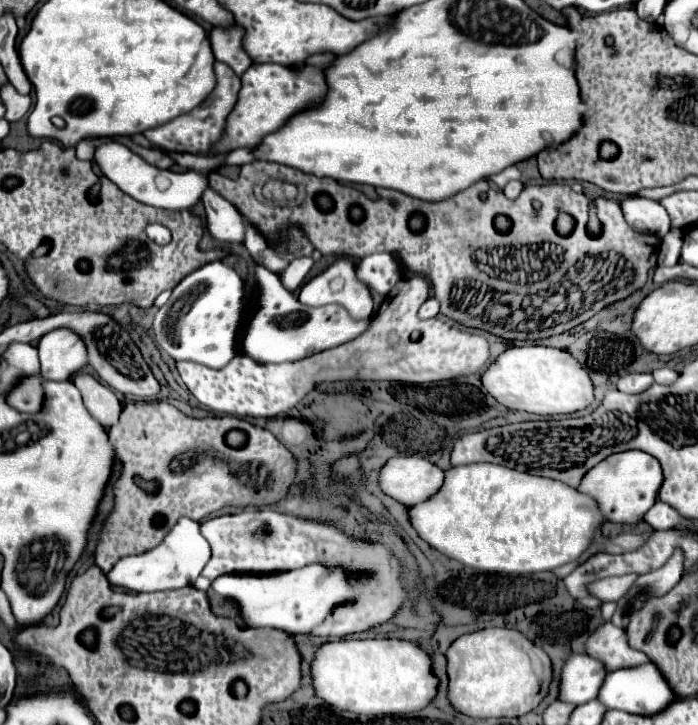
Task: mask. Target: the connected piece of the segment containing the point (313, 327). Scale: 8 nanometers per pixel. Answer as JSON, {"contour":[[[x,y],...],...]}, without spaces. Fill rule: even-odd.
{"contour":[[[257,267],[257,271],[259,275],[255,279],[259,285],[259,309],[249,321],[249,327],[243,339],[243,351],[259,363],[283,363],[283,361],[309,357],[313,353],[331,349],[335,345],[341,345],[359,337],[371,325],[371,319],[353,321],[345,311],[345,307],[341,305],[325,305],[325,307],[301,305],[281,285],[275,273],[271,273],[265,267]]]}

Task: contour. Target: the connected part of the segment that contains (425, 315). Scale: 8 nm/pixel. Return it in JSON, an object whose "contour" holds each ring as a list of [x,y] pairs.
{"contour":[[[435,297],[427,299],[427,301],[423,303],[423,307],[421,307],[419,315],[421,315],[421,319],[429,319],[429,317],[437,317],[437,315],[439,315],[439,301],[437,301]]]}

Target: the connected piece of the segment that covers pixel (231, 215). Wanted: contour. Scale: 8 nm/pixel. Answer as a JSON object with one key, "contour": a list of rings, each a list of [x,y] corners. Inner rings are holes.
{"contour":[[[207,187],[207,195],[203,195],[203,205],[207,213],[207,229],[217,241],[231,245],[243,241],[245,225],[237,209],[227,199],[221,199],[221,195]]]}

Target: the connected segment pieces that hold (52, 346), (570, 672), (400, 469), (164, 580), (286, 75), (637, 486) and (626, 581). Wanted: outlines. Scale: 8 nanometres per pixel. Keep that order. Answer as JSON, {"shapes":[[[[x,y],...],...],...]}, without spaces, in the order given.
{"shapes":[[[[67,327],[49,331],[39,341],[39,375],[21,379],[21,385],[43,385],[43,381],[65,381],[87,365],[87,347],[81,335]]],[[[571,655],[561,673],[561,701],[583,705],[599,695],[599,689],[607,677],[605,665],[587,655]]],[[[393,457],[381,469],[381,489],[407,507],[433,497],[443,485],[445,473],[421,457]]],[[[181,517],[159,547],[147,553],[141,553],[141,555],[119,559],[117,565],[113,565],[113,569],[107,573],[107,579],[111,585],[119,585],[119,587],[125,587],[137,593],[179,589],[179,587],[195,583],[201,569],[207,565],[209,557],[211,557],[211,549],[199,531],[199,523],[187,517]]],[[[277,63],[251,65],[241,77],[241,81],[243,81],[243,87],[239,91],[239,101],[227,119],[227,131],[221,143],[213,147],[211,155],[233,151],[239,147],[259,145],[267,133],[281,129],[293,115],[317,107],[325,99],[329,89],[323,69],[313,65],[303,65],[299,71],[277,65]]],[[[623,451],[623,453],[609,455],[597,467],[593,467],[593,471],[589,471],[589,475],[585,475],[585,479],[581,481],[579,491],[593,495],[593,499],[597,499],[603,515],[609,521],[637,523],[643,519],[645,511],[653,507],[661,483],[663,483],[663,473],[655,457],[643,451]]],[[[623,575],[623,577],[613,577],[613,579],[601,579],[601,581],[593,583],[593,587],[589,587],[589,591],[597,599],[601,599],[603,603],[619,601],[621,595],[625,595],[625,591],[629,591],[629,587],[633,585],[635,579],[637,579],[637,575]]]]}

